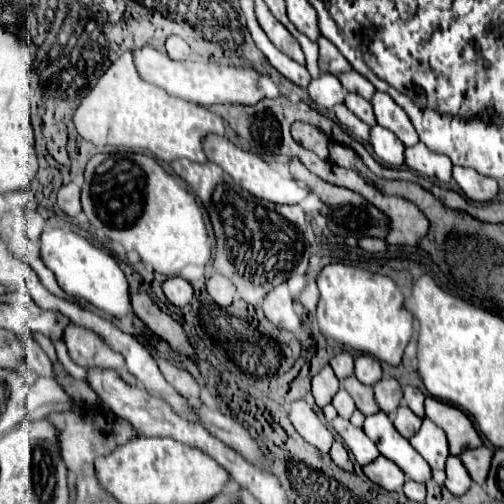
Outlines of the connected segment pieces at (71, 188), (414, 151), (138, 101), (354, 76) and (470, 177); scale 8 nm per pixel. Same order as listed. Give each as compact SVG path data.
M65 184L61 186L59 194L57 194L57 202L61 206L61 210L67 214L67 216L77 216L81 212L81 200L79 200L79 194L81 194L81 188L77 184Z
M421 142L411 148L405 148L405 164L429 178L437 178L443 184L451 180L451 160L445 158L445 154L431 152Z
M125 52L99 78L97 86L83 98L75 116L77 132L97 146L127 146L149 150L163 162L187 158L193 162L207 162L203 140L207 134L225 136L225 120L197 104L169 96L155 84L145 82L133 62L133 54Z
M357 70L343 72L343 74L339 74L337 78L339 78L339 82L343 84L343 88L345 88L347 92L355 92L355 94L359 94L359 96L365 96L365 100L371 100L375 88L373 88L373 84L371 84L365 76L361 76Z
M453 166L453 178L461 186L461 190L465 192L465 196L471 198L471 200L475 200L475 202L489 202L489 200L495 198L497 190L499 190L497 180L481 176L473 168Z

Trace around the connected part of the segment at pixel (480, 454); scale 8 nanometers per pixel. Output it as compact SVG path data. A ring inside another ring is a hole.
M479 446L479 448L469 448L465 450L459 458L465 464L469 476L477 482L477 484L485 484L487 472L489 472L489 462L491 462L493 450L489 446Z

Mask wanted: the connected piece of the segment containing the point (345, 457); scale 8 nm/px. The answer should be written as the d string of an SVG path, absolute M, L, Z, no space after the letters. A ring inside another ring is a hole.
M333 442L331 450L329 450L329 456L331 456L331 460L333 460L339 468L349 468L349 470L353 470L353 464L351 464L351 460L349 460L349 454L347 454L347 450L345 450L345 446L343 446L341 442Z

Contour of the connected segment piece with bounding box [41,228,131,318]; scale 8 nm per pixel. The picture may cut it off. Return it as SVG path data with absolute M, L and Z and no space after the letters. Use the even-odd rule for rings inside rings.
M51 228L41 234L41 260L55 274L61 290L69 296L83 298L97 306L99 310L123 318L129 314L129 286L123 270L111 254L95 248L87 238L75 234L73 230Z

